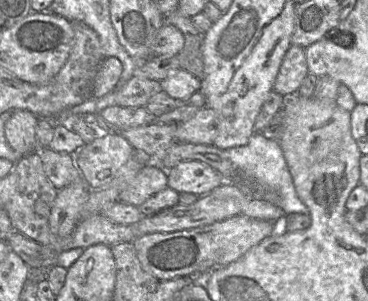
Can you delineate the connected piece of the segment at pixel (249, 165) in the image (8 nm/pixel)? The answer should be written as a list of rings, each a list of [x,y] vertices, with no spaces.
[[[254,132],[244,146],[223,150],[225,158],[229,159],[239,171],[239,178],[252,180],[261,188],[269,189],[279,196],[278,207],[286,214],[298,213],[308,215],[308,209],[297,196],[292,177],[288,170],[278,141],[268,140],[259,132]]]

